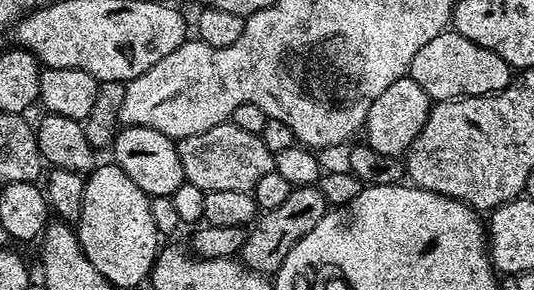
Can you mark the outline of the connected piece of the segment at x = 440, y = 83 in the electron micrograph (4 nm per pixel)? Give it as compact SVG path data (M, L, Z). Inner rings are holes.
M445 32L434 36L430 44L418 48L414 60L410 64L408 74L428 94L429 99L436 102L449 102L451 98L477 98L483 94L496 94L506 88L514 77L513 67L498 56L498 52L490 52L490 48L482 48L474 40L466 40L466 36L455 32Z

